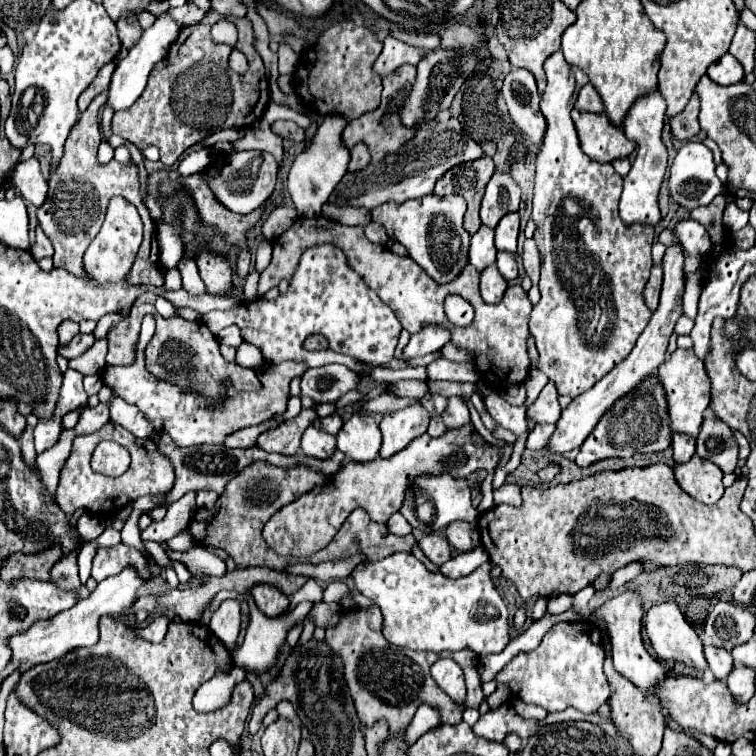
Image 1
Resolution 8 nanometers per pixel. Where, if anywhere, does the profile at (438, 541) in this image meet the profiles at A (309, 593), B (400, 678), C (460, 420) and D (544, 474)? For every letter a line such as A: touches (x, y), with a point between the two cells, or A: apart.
A: apart
B: apart
C: apart
D: apart

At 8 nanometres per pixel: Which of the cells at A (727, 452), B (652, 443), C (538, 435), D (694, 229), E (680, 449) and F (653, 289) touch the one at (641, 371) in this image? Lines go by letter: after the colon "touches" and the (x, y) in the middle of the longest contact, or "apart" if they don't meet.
A: apart
B: touches (614, 404)
C: touches (552, 435)
D: touches (678, 238)
E: apart
F: touches (660, 289)

